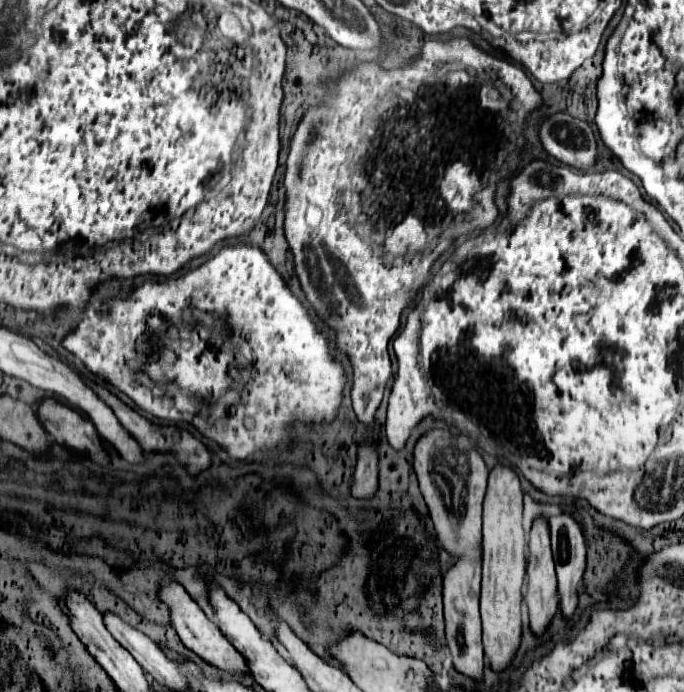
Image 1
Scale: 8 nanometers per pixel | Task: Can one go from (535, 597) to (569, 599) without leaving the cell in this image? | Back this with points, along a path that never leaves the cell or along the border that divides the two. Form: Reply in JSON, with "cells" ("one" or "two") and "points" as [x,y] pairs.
{"cells":"two","points":[[549,520],[548,524],[550,529],[551,549],[553,552],[553,559],[555,562],[559,594]]}

